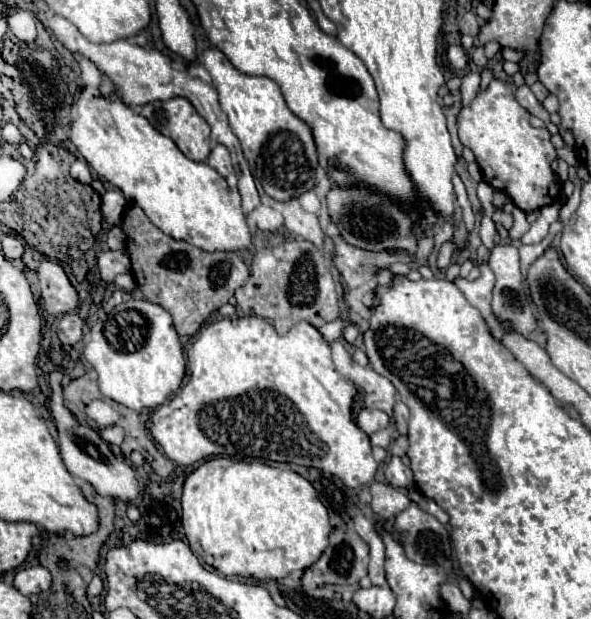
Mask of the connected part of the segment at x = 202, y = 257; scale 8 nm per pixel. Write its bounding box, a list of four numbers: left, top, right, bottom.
[122,205,250,335]

